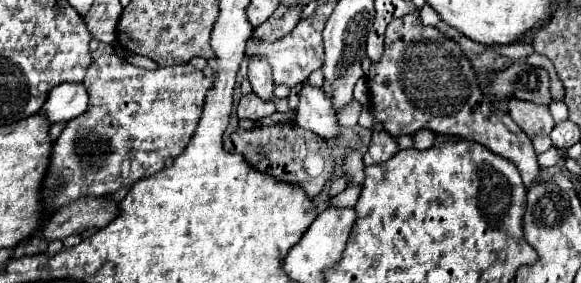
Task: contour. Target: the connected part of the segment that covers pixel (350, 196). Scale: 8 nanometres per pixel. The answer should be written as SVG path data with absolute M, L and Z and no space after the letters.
M350 185L350 187L346 187L340 195L336 195L336 197L330 199L328 207L354 207L356 201L358 201L360 189L362 189L360 185Z

